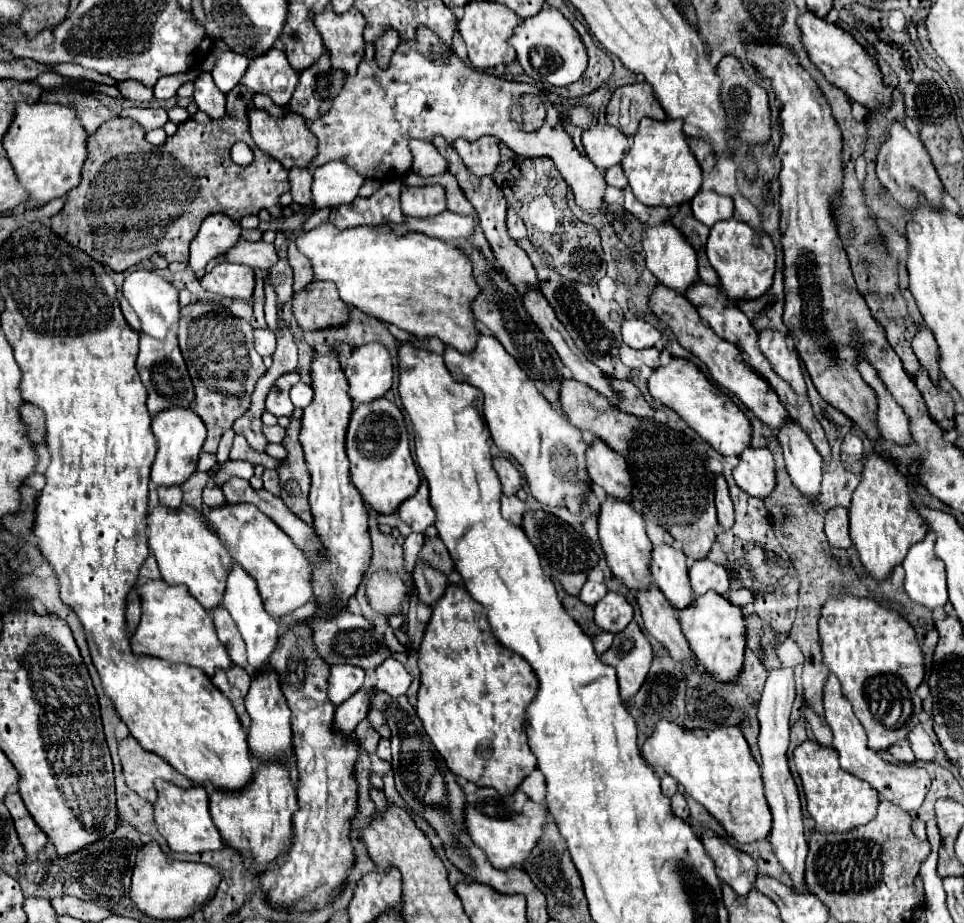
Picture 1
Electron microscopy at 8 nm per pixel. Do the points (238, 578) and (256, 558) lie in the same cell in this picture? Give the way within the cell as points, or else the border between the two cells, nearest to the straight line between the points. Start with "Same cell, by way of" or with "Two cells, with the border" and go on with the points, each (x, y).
Two cells, with the border (233, 560), (237, 561), (256, 580), (258, 591), (263, 601), (264, 609), (266, 609), (266, 611), (270, 615), (279, 618)

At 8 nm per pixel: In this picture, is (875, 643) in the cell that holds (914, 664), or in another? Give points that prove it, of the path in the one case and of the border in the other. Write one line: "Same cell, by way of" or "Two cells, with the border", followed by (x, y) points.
Same cell, by way of (901, 654)

